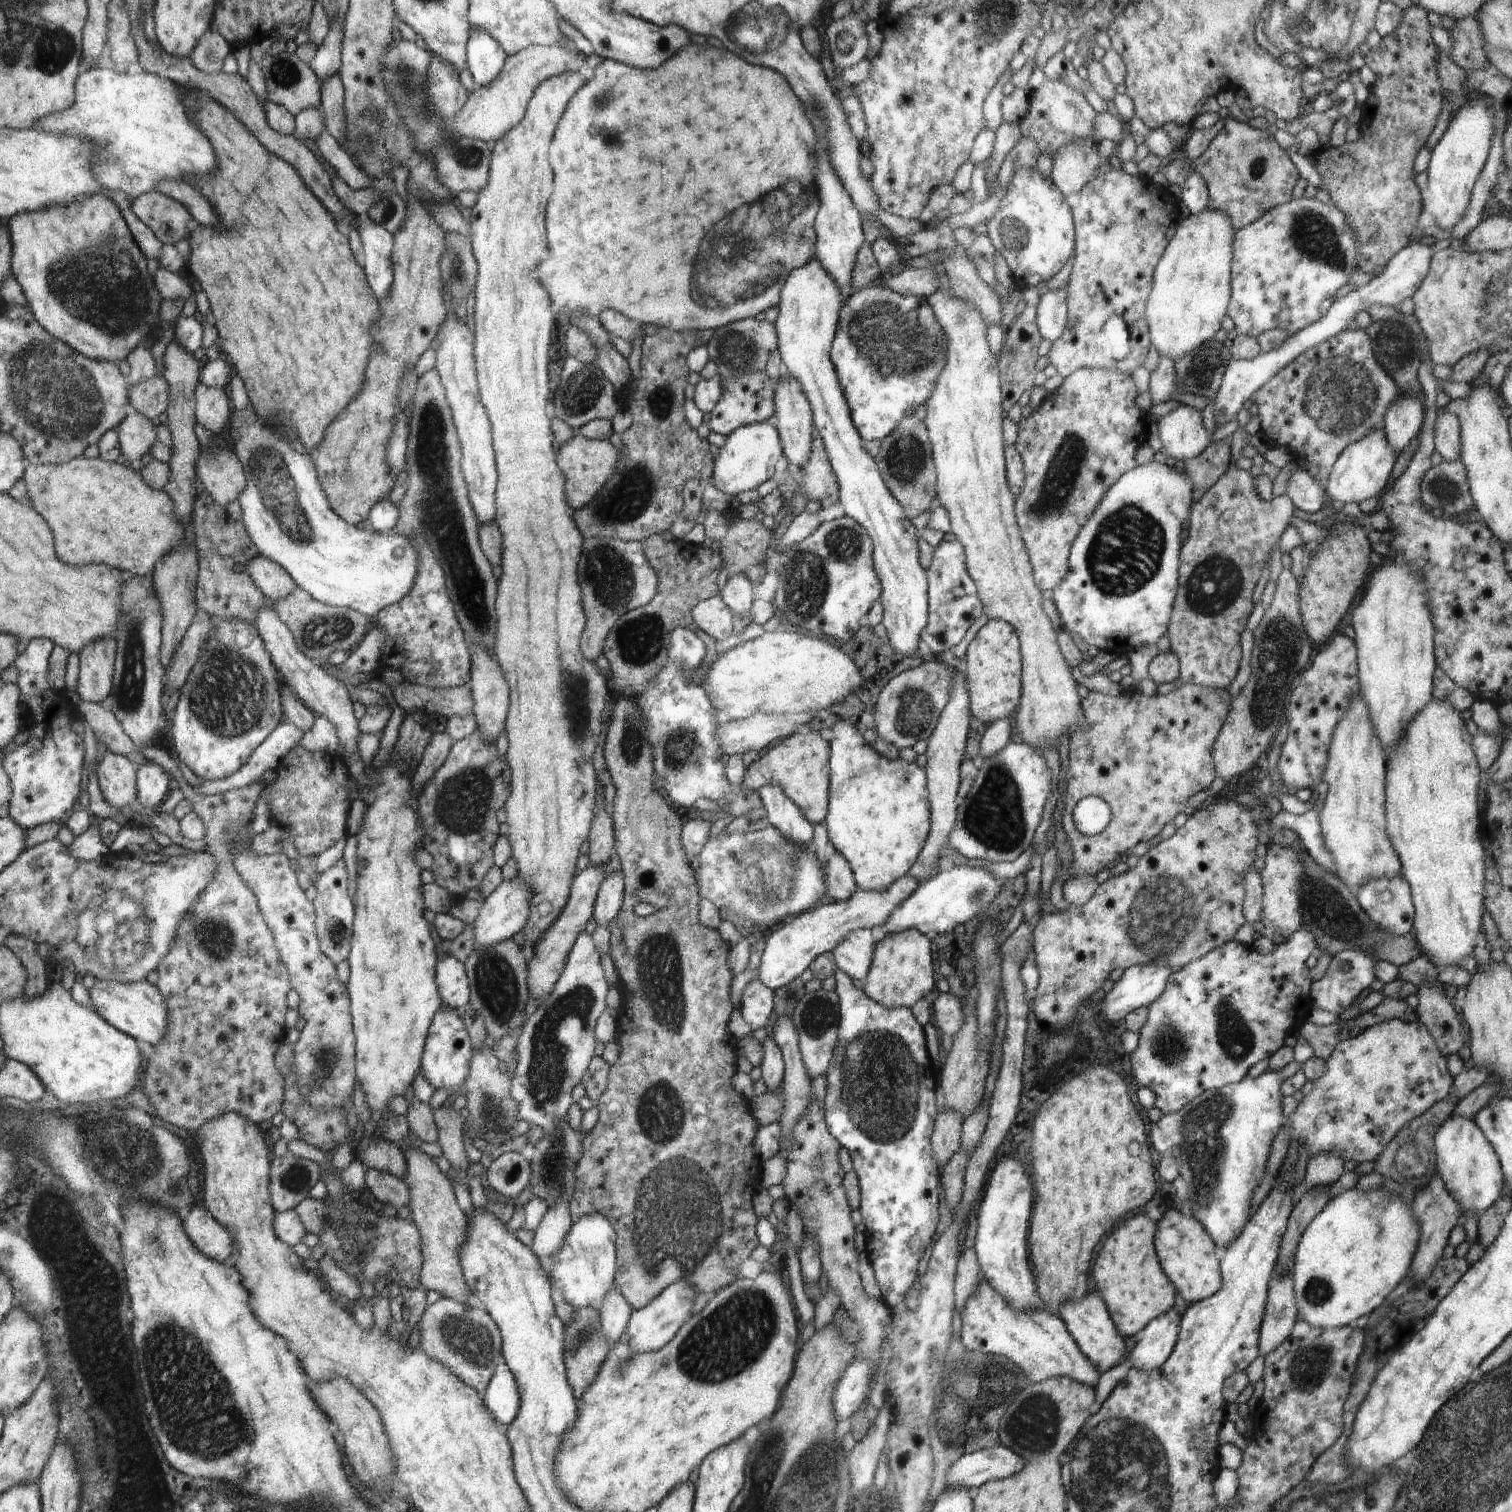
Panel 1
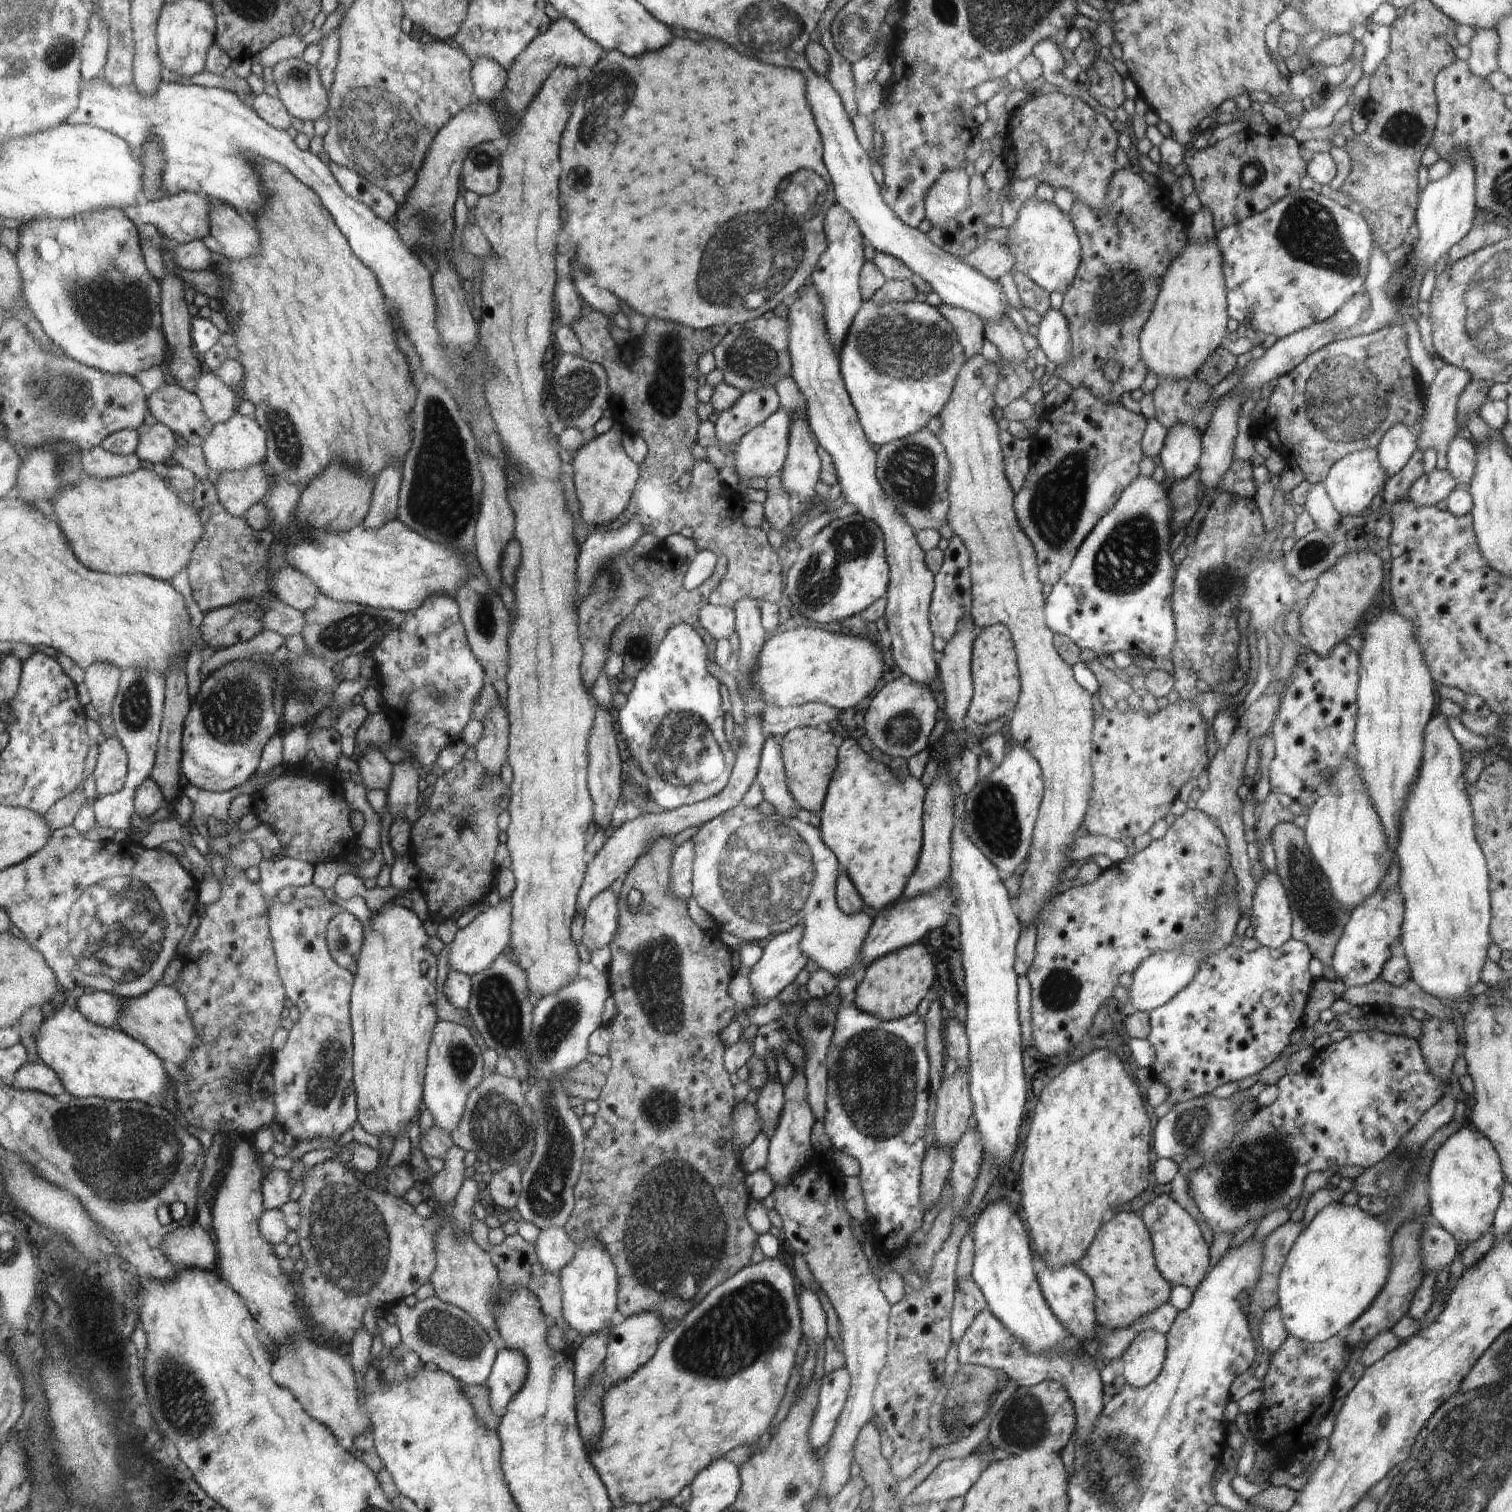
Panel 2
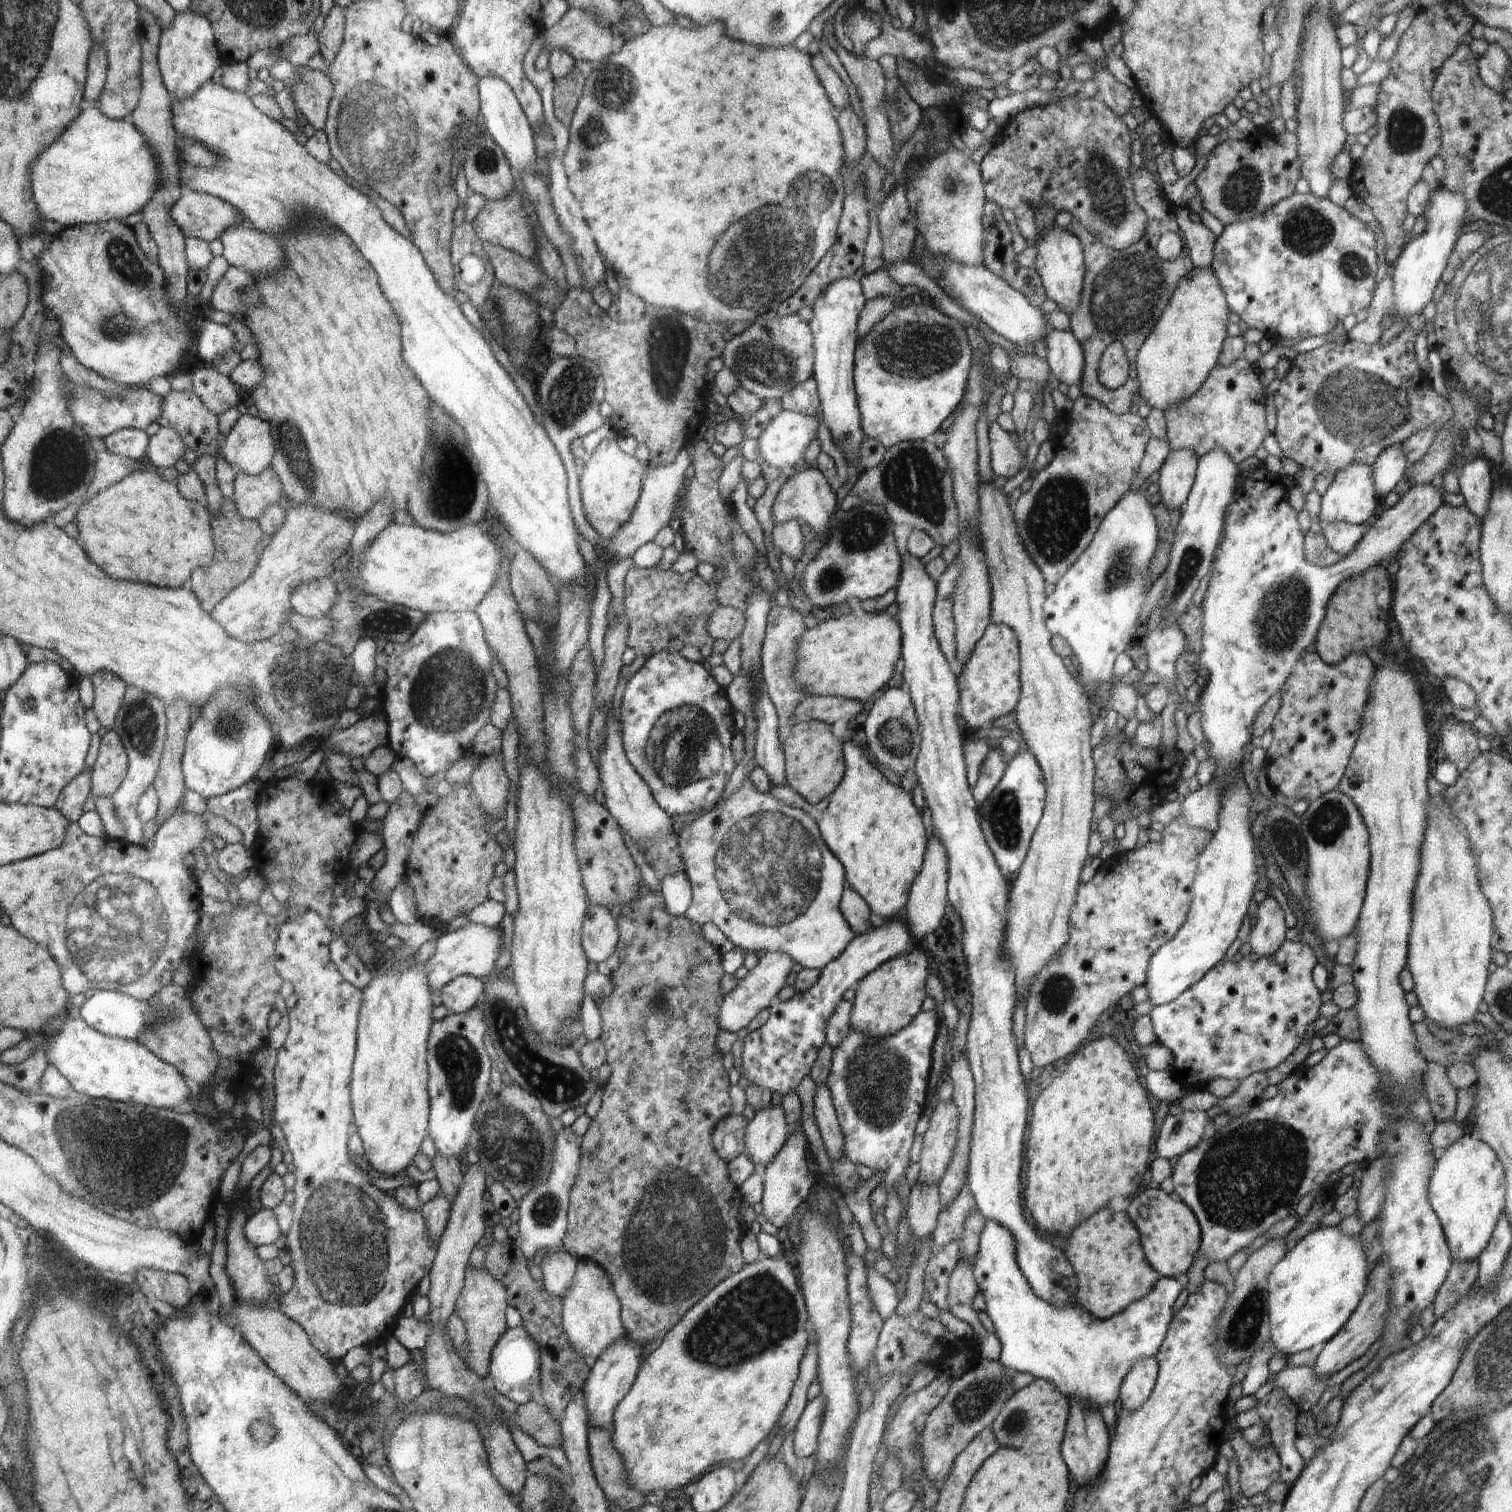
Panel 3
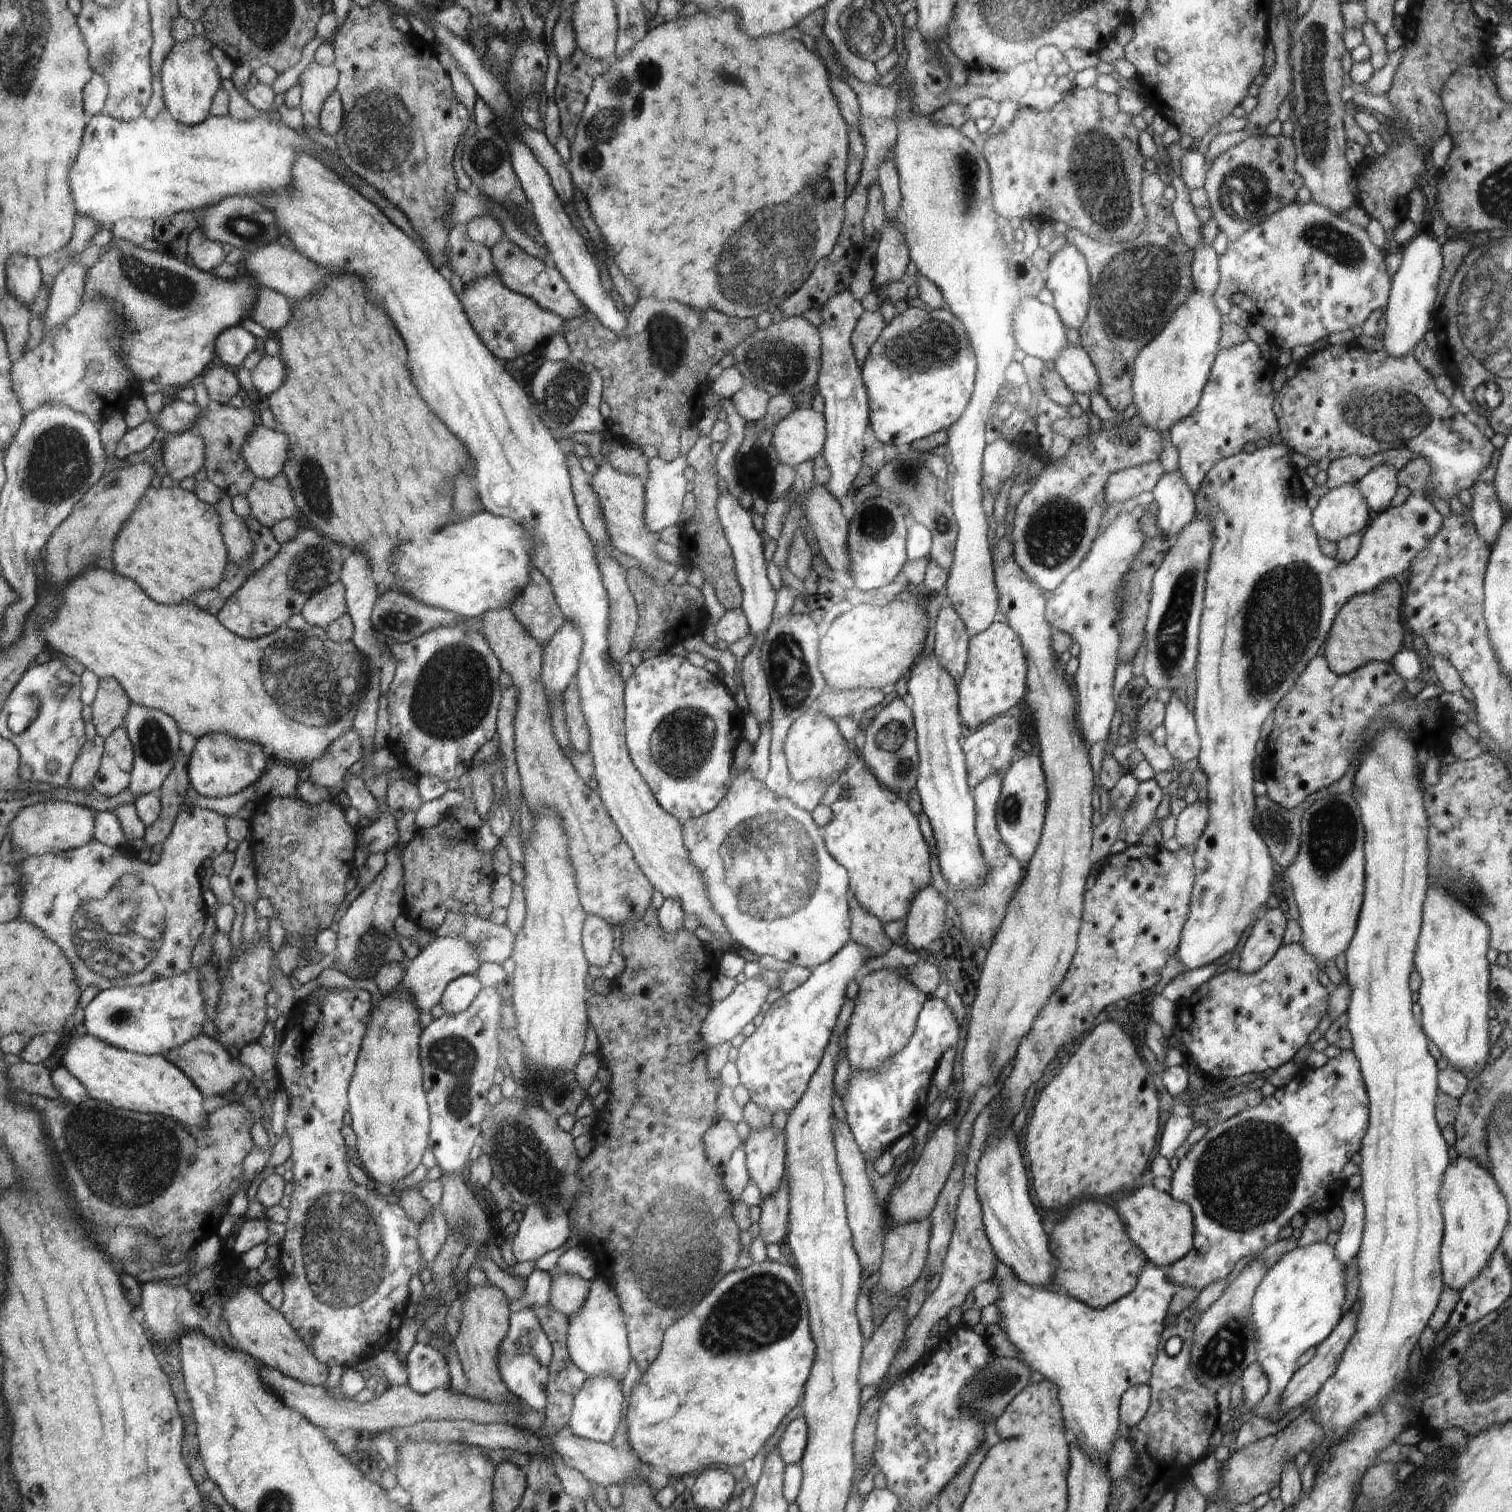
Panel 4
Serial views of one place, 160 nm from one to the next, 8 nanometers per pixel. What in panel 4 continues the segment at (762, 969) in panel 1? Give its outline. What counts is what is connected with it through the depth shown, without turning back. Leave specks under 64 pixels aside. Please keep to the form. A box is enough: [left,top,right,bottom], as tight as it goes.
[702,975,768,1047]

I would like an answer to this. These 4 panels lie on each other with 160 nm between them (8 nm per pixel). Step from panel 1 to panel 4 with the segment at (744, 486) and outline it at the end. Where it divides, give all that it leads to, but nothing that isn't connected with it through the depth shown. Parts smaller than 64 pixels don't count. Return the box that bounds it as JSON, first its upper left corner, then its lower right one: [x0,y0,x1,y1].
[771,405,827,468]

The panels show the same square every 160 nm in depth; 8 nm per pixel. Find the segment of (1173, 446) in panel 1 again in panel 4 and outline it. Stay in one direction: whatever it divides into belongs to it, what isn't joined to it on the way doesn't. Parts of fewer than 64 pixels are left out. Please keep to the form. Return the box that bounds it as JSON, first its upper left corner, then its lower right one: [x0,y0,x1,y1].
[1153,469,1197,541]

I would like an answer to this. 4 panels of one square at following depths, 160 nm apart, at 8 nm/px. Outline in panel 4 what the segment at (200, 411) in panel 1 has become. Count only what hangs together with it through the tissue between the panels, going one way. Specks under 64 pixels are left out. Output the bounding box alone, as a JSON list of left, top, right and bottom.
[203,363,241,405]

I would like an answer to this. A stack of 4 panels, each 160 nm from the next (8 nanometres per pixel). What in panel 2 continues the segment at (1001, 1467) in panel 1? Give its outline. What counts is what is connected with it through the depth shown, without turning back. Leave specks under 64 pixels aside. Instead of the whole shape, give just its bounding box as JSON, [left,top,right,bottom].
[902,1446,1002,1505]

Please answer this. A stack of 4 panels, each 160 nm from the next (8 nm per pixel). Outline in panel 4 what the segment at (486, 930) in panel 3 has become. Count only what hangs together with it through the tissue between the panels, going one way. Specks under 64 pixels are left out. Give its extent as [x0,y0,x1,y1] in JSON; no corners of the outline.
[398,935,483,1012]

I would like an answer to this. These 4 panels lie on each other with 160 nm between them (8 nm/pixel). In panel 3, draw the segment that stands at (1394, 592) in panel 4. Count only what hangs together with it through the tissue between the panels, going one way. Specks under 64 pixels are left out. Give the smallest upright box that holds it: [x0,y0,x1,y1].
[1313,564,1393,664]

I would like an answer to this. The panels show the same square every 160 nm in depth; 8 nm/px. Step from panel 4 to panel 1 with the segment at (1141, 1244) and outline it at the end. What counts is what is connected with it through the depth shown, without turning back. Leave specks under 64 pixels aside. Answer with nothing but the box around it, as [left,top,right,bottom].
[1153,1204,1223,1303]

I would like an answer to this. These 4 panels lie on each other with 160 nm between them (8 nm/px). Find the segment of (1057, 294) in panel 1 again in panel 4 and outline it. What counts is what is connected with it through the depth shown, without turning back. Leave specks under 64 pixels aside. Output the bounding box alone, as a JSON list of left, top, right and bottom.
[1054,342,1098,397]

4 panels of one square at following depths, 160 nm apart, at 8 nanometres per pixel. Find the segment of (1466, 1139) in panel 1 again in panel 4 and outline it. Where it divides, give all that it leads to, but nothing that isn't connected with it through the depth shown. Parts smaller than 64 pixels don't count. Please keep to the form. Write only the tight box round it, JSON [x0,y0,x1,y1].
[1439,1156,1509,1291]

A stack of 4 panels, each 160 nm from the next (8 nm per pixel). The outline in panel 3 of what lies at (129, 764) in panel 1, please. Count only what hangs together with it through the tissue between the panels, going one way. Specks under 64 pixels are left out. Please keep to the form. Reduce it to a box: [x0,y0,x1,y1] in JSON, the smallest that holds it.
[93,731,129,798]

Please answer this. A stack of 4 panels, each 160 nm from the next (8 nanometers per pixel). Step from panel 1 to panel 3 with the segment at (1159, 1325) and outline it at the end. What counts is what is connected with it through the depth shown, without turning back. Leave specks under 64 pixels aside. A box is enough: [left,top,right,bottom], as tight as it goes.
[1121,1356,1159,1410]

